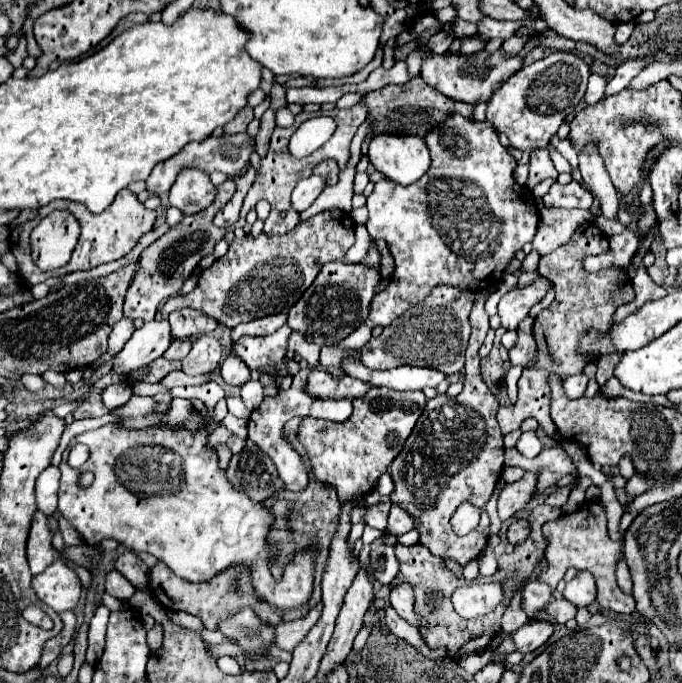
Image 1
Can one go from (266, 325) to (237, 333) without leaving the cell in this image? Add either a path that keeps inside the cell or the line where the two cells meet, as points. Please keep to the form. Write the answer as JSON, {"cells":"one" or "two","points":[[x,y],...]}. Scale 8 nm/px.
{"cells":"one","points":[[251,328]]}

